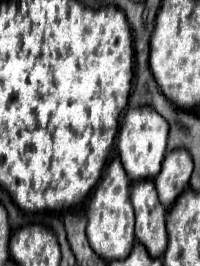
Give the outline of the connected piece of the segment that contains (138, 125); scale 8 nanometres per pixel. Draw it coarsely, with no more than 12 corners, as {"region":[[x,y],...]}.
{"region":[[126,110],[118,154],[132,182],[152,180],[166,156],[168,122]]}

